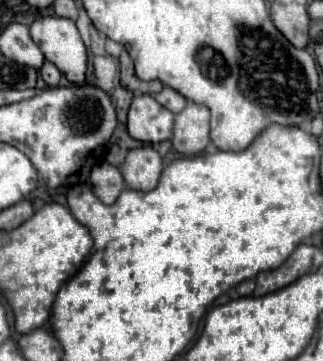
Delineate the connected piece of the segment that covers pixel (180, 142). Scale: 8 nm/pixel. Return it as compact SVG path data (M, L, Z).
M188 102L188 106L180 114L176 114L174 120L174 138L172 138L174 150L186 156L200 154L210 142L208 122L210 122L208 108L202 104Z

